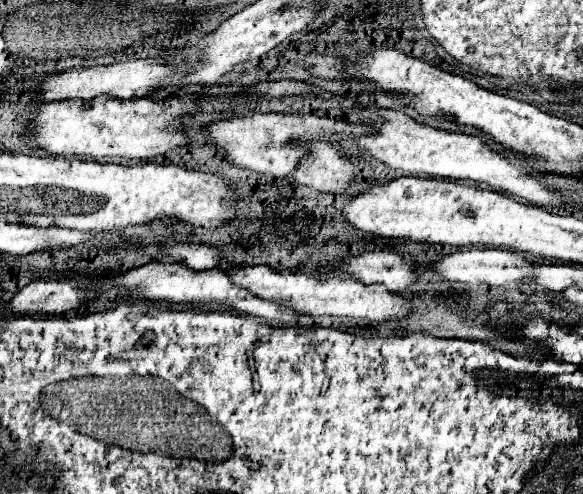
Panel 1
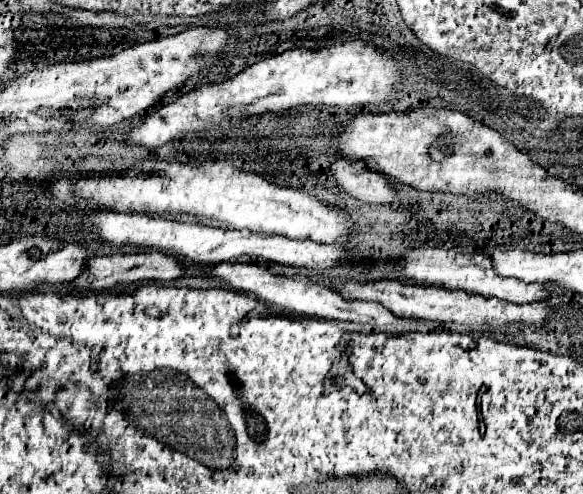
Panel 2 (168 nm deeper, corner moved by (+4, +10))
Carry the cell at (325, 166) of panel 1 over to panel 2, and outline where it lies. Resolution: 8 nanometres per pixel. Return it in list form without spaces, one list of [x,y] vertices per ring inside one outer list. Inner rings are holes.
[[[337,160],[331,170],[341,194],[359,200],[361,204],[393,204],[395,194],[389,188],[385,174],[369,168],[361,170],[359,162]]]

